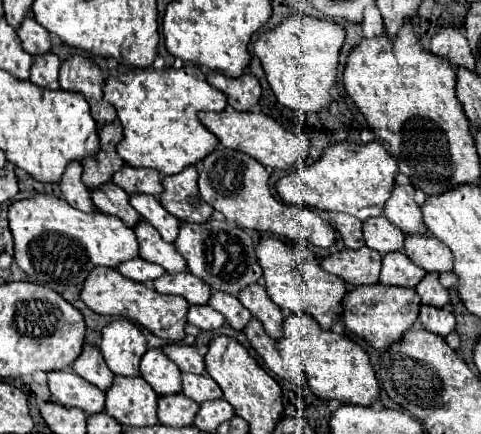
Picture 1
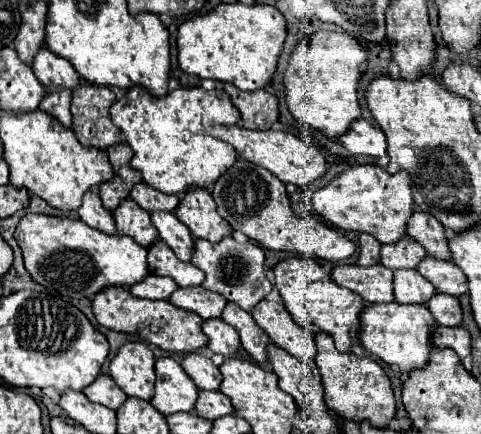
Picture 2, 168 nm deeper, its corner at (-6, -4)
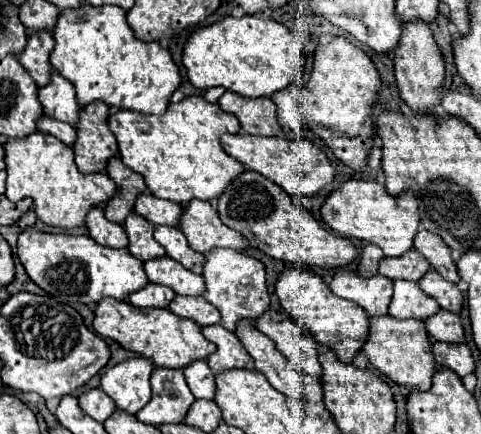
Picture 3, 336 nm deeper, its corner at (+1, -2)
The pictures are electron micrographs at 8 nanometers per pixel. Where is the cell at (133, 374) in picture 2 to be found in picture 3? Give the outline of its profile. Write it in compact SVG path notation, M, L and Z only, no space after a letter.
M147 358L125 360L125 362L113 366L109 372L105 372L105 376L101 378L101 390L107 396L111 396L111 400L115 402L115 406L119 410L123 410L127 414L137 414L137 410L141 410L151 398L151 384L149 384L151 372L153 372L153 362Z

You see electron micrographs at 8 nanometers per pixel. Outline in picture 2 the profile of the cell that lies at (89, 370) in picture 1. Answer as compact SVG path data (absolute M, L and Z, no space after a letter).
M100 374L88 388L82 390L92 402L104 404L112 410L118 410L128 396L124 396L124 392L120 390L120 386L108 376L108 374Z

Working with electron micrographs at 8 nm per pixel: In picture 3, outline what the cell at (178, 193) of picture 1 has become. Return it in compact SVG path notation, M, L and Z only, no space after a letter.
M189 202L181 216L181 230L195 252L207 254L213 248L245 250L249 240L225 226L211 202Z

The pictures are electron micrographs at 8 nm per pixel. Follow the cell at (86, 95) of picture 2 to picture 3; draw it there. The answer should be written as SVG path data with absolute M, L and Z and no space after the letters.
M93 102L81 108L77 142L75 142L75 164L81 174L105 172L107 160L117 154L117 140L109 130L109 106Z

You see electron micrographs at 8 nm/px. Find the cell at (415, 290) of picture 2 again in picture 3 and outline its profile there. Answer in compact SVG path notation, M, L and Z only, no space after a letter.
M397 280L395 282L395 294L389 306L389 316L405 320L405 318L417 318L427 320L429 316L437 314L441 308L435 302L435 298L429 298L417 282Z

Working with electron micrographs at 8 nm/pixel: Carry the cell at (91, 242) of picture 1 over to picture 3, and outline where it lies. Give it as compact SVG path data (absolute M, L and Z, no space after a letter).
M25 230L19 236L17 256L27 276L51 296L65 304L87 304L95 306L103 298L127 300L129 294L149 284L143 270L143 262L137 260L129 250L113 250L97 244L89 236L69 234L39 234L37 230Z

